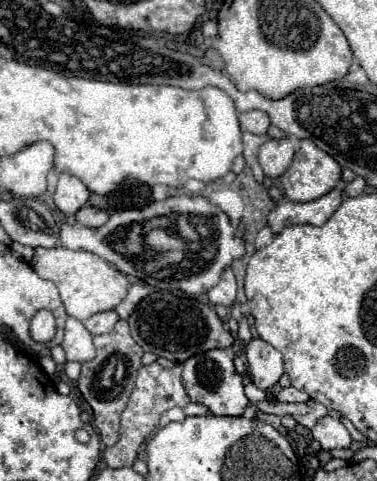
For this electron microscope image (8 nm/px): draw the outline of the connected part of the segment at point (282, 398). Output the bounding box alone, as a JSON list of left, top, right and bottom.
[277,386,309,402]

